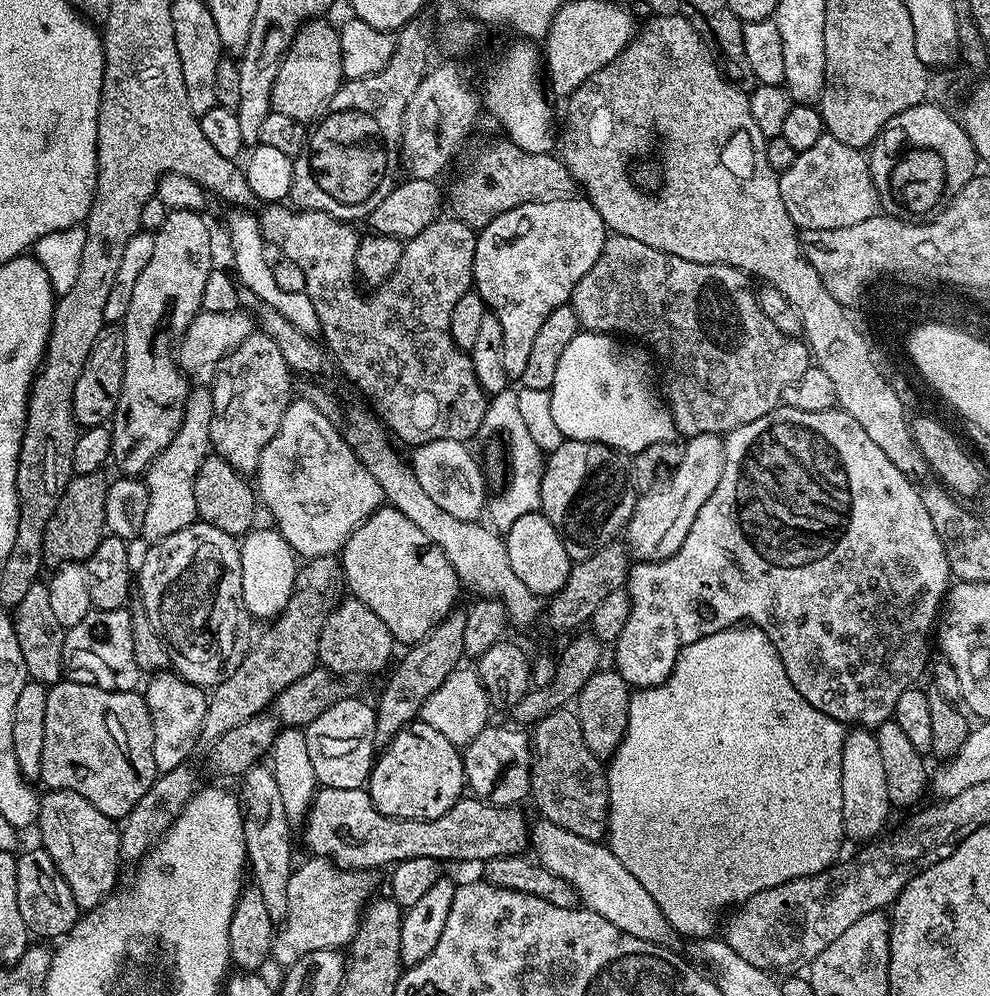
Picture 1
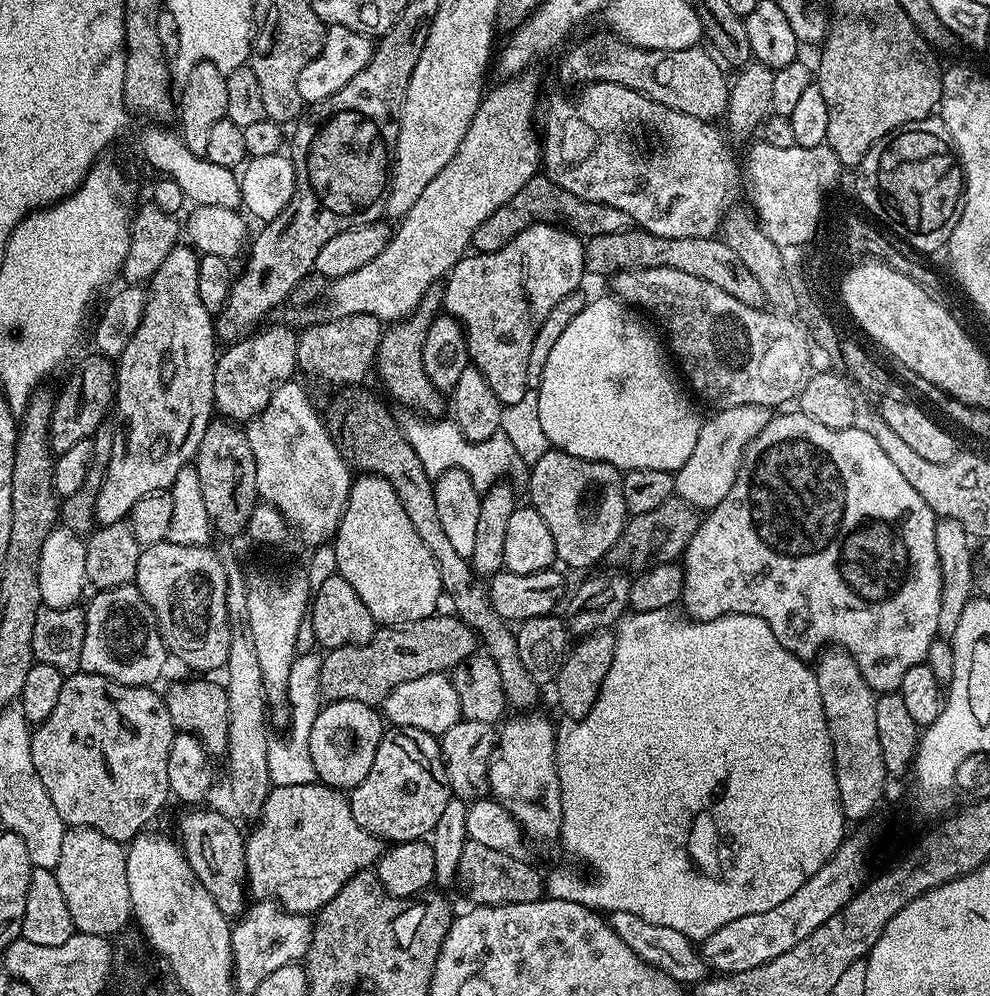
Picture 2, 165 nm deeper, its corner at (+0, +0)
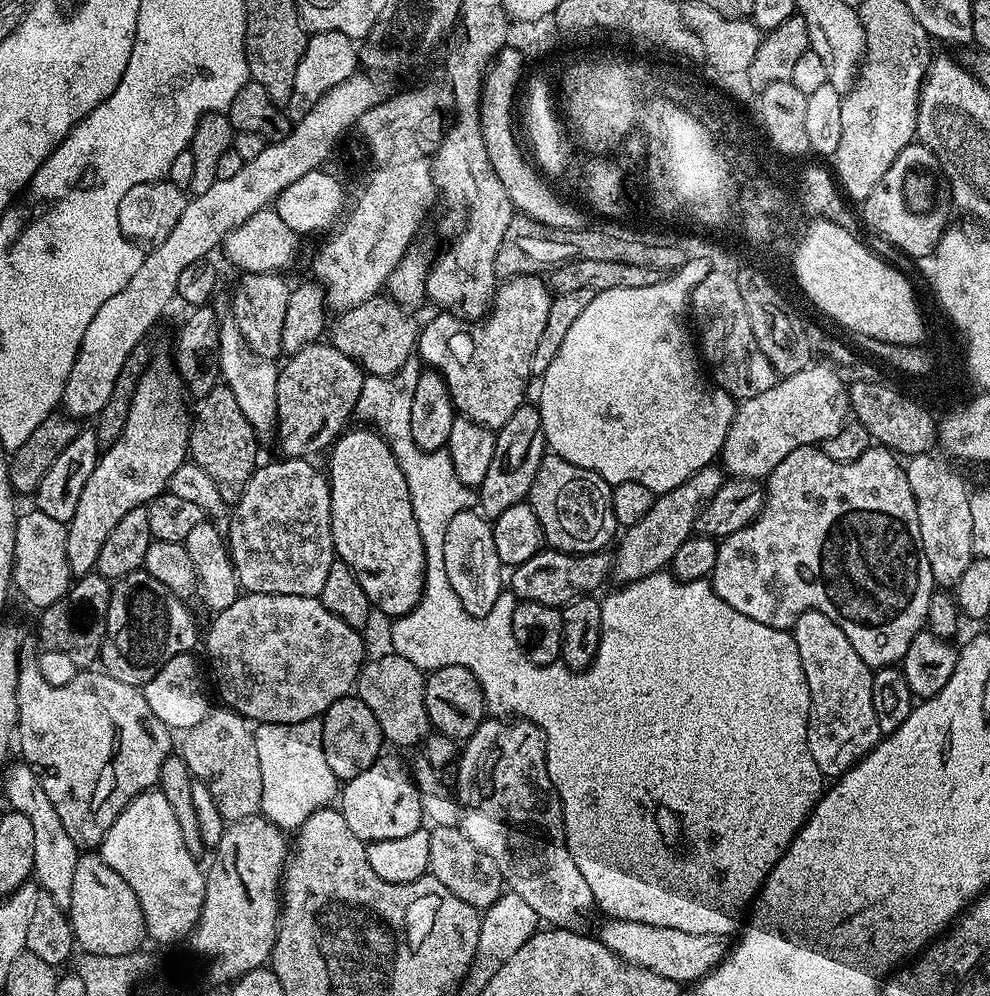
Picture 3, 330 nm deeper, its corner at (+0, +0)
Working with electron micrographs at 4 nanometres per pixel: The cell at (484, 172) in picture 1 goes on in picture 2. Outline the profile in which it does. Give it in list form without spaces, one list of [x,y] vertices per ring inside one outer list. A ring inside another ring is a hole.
[[[537,174],[530,182],[526,182],[526,186],[522,186],[522,190],[518,190],[518,194],[514,194],[511,204],[503,204],[501,208],[494,210],[494,214],[474,230],[471,247],[476,252],[497,252],[531,224],[563,226],[584,238],[623,232],[624,229],[633,227],[631,218],[622,210],[578,198],[570,194],[570,190],[562,190],[562,186],[558,186],[547,176]]]

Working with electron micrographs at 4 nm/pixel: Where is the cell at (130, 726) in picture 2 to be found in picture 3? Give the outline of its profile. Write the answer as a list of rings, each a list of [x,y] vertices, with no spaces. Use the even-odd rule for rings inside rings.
[[[25,655],[18,670],[18,718],[15,739],[20,744],[23,763],[32,767],[40,780],[50,806],[58,813],[66,834],[74,838],[77,849],[96,850],[106,838],[110,826],[138,794],[155,789],[160,782],[162,762],[173,755],[173,733],[150,710],[143,691],[103,670],[80,670],[66,686],[50,686],[38,670],[36,656]]]

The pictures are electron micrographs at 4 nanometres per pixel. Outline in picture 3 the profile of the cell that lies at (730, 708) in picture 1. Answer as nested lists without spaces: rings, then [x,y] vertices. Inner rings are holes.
[[[408,359],[403,366],[396,373],[388,376],[373,376],[367,375],[362,386],[362,393],[360,393],[358,402],[356,403],[355,417],[362,422],[369,422],[384,440],[390,446],[395,460],[398,462],[399,469],[402,470],[403,477],[406,478],[407,490],[410,493],[410,502],[414,511],[414,519],[417,521],[418,532],[422,538],[423,552],[424,552],[424,593],[420,596],[419,602],[415,609],[407,612],[404,616],[397,617],[391,624],[392,626],[392,644],[393,651],[407,661],[412,662],[418,666],[421,671],[429,672],[434,669],[441,669],[442,666],[466,666],[474,674],[474,678],[480,684],[480,689],[484,695],[484,707],[493,717],[496,718],[519,718],[522,720],[529,720],[534,722],[541,728],[544,735],[548,737],[548,757],[546,758],[546,766],[550,774],[550,782],[554,782],[556,793],[560,796],[560,805],[564,811],[564,837],[568,843],[570,854],[574,858],[574,862],[578,866],[578,870],[582,870],[582,878],[586,878],[586,883],[590,885],[590,894],[597,909],[601,908],[605,913],[605,917],[613,918],[615,920],[629,920],[630,922],[646,922],[650,926],[670,926],[670,930],[686,930],[686,934],[714,934],[715,936],[722,936],[725,938],[731,937],[733,933],[741,927],[741,917],[745,915],[746,909],[755,900],[760,893],[760,887],[764,885],[764,880],[770,874],[770,870],[778,862],[778,858],[782,858],[782,854],[790,846],[790,842],[798,834],[798,830],[808,820],[808,815],[812,812],[812,808],[820,800],[826,791],[826,777],[818,770],[818,765],[814,763],[814,758],[810,758],[810,746],[808,745],[808,719],[810,718],[810,686],[806,686],[806,674],[802,674],[802,658],[798,658],[798,646],[794,642],[791,631],[775,628],[774,626],[762,626],[762,622],[754,622],[754,618],[746,618],[746,614],[738,614],[738,610],[734,610],[734,606],[726,606],[726,602],[722,602],[722,598],[718,598],[718,594],[712,589],[711,583],[708,580],[677,580],[672,575],[671,571],[661,570],[650,574],[641,580],[635,580],[629,584],[617,587],[617,592],[612,592],[608,597],[603,597],[600,600],[600,609],[602,610],[602,638],[598,642],[598,652],[592,660],[592,665],[588,668],[573,670],[566,667],[563,662],[555,664],[535,664],[530,662],[530,658],[526,658],[526,654],[522,654],[522,650],[518,646],[518,642],[514,638],[514,630],[512,629],[512,608],[506,606],[497,606],[488,611],[487,616],[472,616],[462,606],[458,596],[452,593],[452,600],[444,600],[444,596],[440,596],[440,592],[436,592],[436,588],[432,588],[432,580],[436,580],[436,576],[444,576],[444,580],[440,580],[440,584],[450,584],[450,580],[446,575],[446,564],[442,553],[442,546],[445,545],[446,527],[450,524],[450,520],[459,512],[469,511],[473,509],[478,502],[477,493],[466,487],[457,474],[454,472],[453,463],[450,462],[449,454],[445,449],[439,449],[432,452],[423,452],[414,442],[413,436],[410,434],[410,413],[411,403],[413,402],[414,389],[417,386],[417,380],[422,371],[422,364],[419,359]],[[452,616],[464,616],[464,620],[468,620],[470,626],[470,656],[466,660],[460,660],[460,652],[464,652],[464,648],[460,648],[460,644],[464,644],[464,632],[460,632],[460,628],[456,628],[456,624],[448,624],[448,620],[452,620]]]

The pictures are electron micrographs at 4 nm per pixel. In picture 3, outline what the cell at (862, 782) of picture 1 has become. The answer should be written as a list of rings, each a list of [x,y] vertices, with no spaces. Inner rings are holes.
[[[817,608],[803,612],[790,631],[798,646],[798,658],[802,658],[806,686],[810,686],[810,758],[814,758],[824,777],[839,778],[882,739],[874,715],[874,698],[870,698],[873,669],[858,658],[858,650],[850,646],[843,630]]]

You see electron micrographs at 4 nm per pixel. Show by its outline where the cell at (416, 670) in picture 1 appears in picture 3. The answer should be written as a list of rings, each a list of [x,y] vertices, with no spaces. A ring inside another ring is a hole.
[[[525,402],[496,432],[494,458],[490,458],[490,470],[478,486],[478,508],[485,517],[495,518],[509,506],[527,501],[530,486],[534,486],[534,474],[546,455],[546,441],[542,430],[540,409],[535,403]]]

